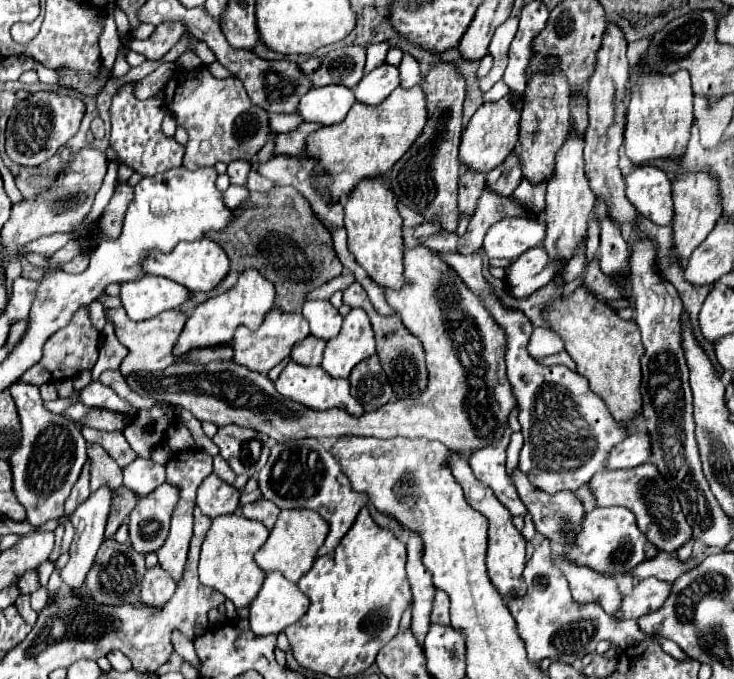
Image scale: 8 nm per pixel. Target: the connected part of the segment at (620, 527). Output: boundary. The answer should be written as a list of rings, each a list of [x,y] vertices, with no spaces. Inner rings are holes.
[[[596,507],[594,511],[584,515],[582,531],[576,537],[576,547],[574,549],[566,547],[564,555],[578,565],[588,565],[598,573],[606,573],[614,577],[614,575],[628,573],[628,569],[644,561],[646,543],[648,541],[644,533],[636,527],[636,519],[632,511],[624,507]]]

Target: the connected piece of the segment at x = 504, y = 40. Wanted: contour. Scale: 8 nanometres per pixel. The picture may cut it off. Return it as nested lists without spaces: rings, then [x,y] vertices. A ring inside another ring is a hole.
[[[509,17],[502,25],[496,29],[494,39],[490,43],[490,53],[494,57],[494,65],[490,69],[490,73],[486,77],[480,79],[480,91],[488,91],[496,81],[502,79],[504,69],[508,65],[508,47],[510,41],[513,40],[518,29],[519,20],[517,18]]]

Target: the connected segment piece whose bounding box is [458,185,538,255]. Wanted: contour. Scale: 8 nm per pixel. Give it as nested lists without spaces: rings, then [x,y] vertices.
[[[486,185],[482,195],[480,195],[474,217],[470,219],[468,231],[458,241],[458,251],[464,253],[464,255],[474,253],[478,247],[482,247],[482,239],[484,239],[486,231],[496,221],[500,221],[504,217],[526,217],[526,219],[534,219],[534,221],[538,219],[538,215],[528,211],[522,203],[514,201],[512,197],[502,197]]]

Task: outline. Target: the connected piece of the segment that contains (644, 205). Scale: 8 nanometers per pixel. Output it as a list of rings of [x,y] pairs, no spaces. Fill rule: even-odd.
[[[638,165],[626,177],[628,201],[656,225],[670,225],[674,219],[672,189],[662,169],[654,165]]]

